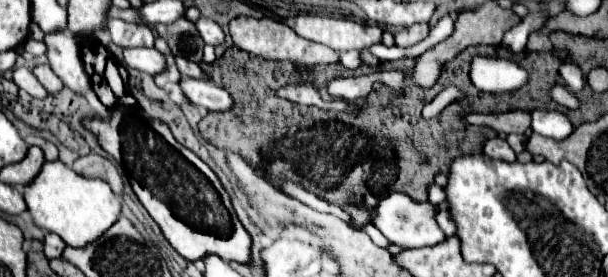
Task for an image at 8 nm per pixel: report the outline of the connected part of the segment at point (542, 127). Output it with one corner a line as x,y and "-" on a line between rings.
531,111
531,129
543,137
563,139
571,133
573,125
559,111

